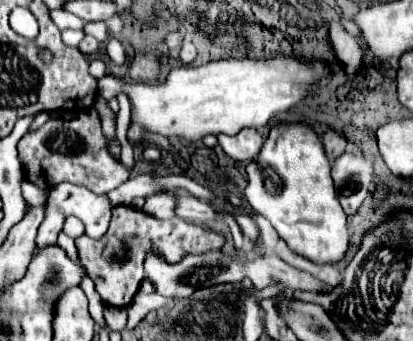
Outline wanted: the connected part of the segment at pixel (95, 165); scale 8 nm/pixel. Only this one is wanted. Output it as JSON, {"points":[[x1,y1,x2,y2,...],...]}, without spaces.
{"points":[[86,110,72,122,46,122,40,130,26,134,18,142,18,152,24,162,26,178,30,182,42,178,44,184,36,184,40,188,52,188,58,182,70,182,86,186,94,194,108,194,110,190,126,182,132,174,132,168,124,166,122,160,110,154,102,124,98,122,100,118,96,110]]}

